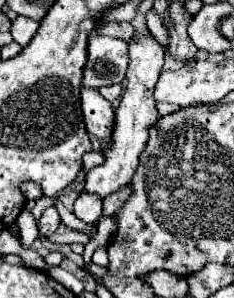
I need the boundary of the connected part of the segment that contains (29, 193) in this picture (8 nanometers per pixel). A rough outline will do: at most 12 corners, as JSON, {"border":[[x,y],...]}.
{"border":[[25,182],[21,192],[27,200],[39,200],[43,196],[41,186]]}

